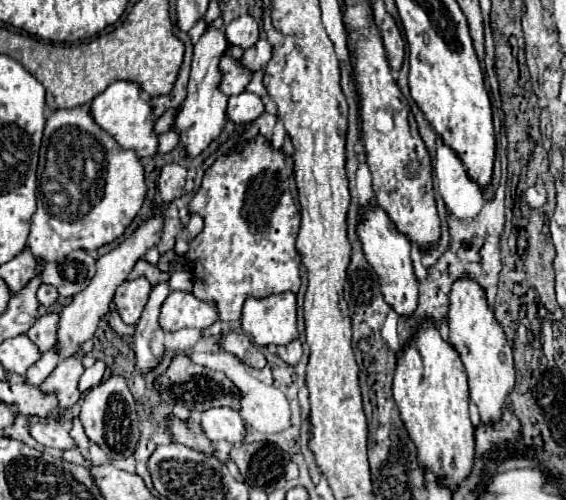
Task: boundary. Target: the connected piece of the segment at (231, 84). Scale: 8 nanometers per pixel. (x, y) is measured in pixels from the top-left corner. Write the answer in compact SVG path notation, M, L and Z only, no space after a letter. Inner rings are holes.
M224 55L220 59L220 73L224 73L220 89L224 89L224 93L228 93L228 97L240 95L246 89L246 85L250 83L250 77L252 77L248 69L240 67L238 61L228 57L228 55Z

